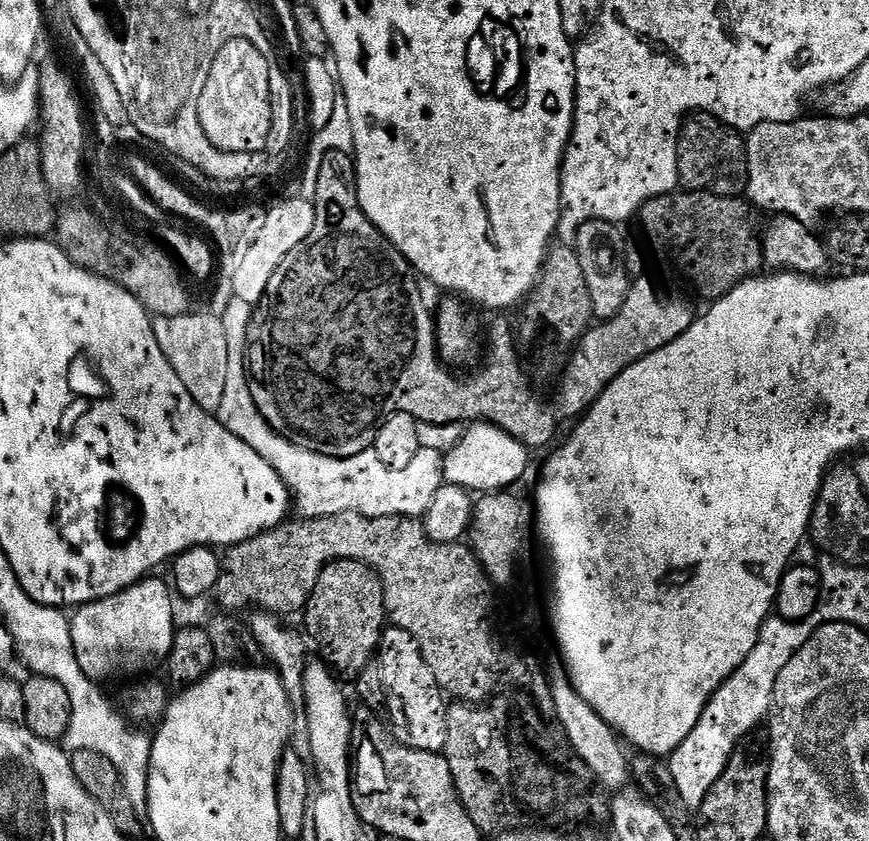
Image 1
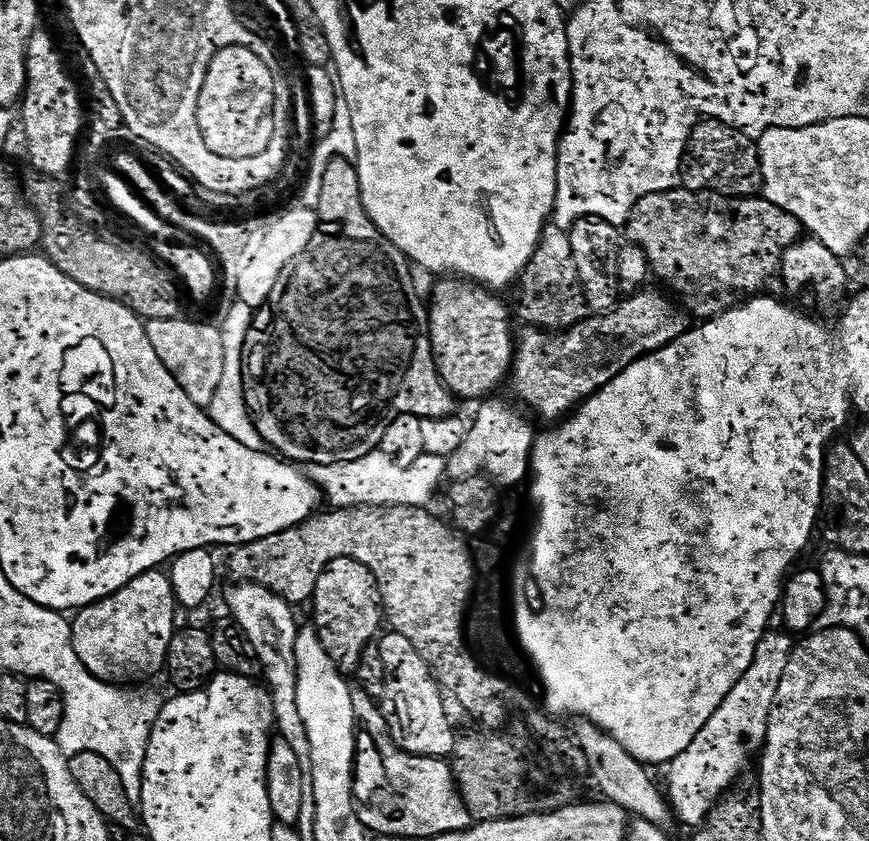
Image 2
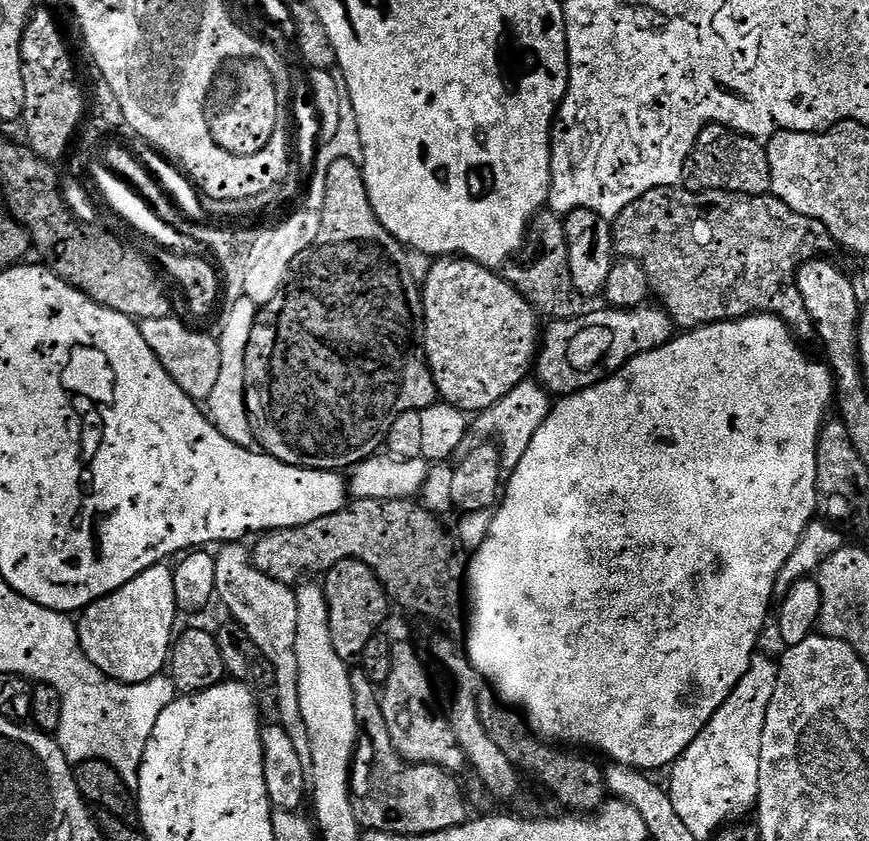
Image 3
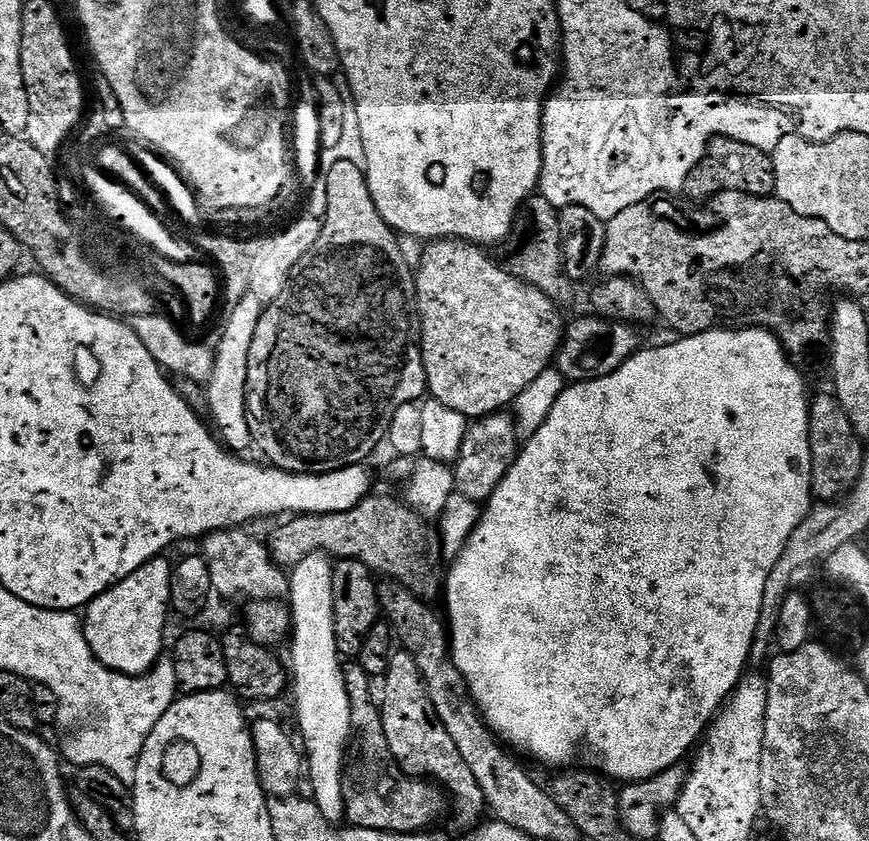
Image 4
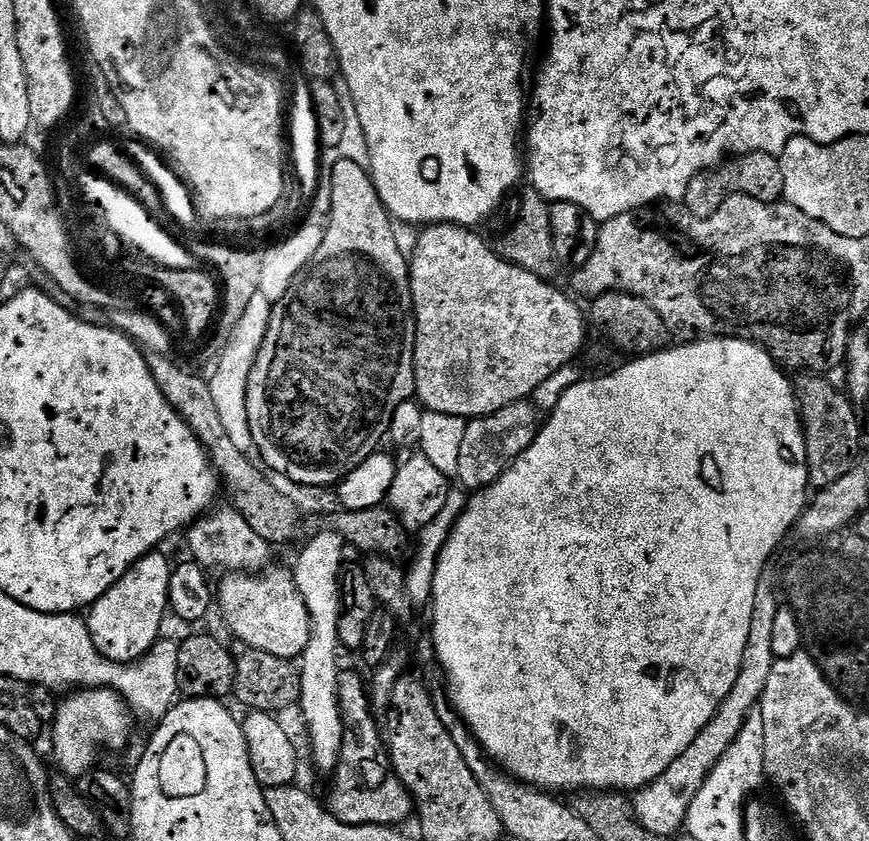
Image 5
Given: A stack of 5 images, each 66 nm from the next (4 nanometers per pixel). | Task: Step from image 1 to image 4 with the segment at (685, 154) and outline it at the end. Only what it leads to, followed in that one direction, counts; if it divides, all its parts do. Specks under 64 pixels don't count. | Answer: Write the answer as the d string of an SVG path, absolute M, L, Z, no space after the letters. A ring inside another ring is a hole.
M715 136L704 150L704 156L690 170L682 192L689 201L703 202L711 200L720 192L745 192L751 196L771 196L776 191L774 166L772 157L767 152L754 146L746 146L746 142L731 140L728 136Z

